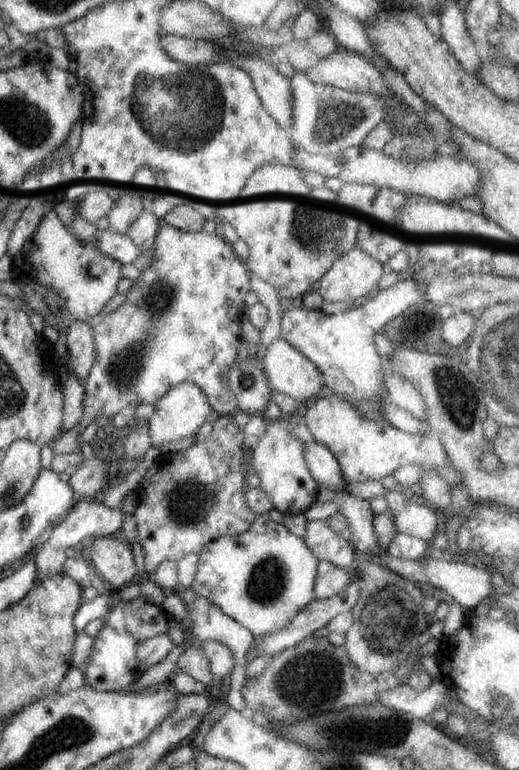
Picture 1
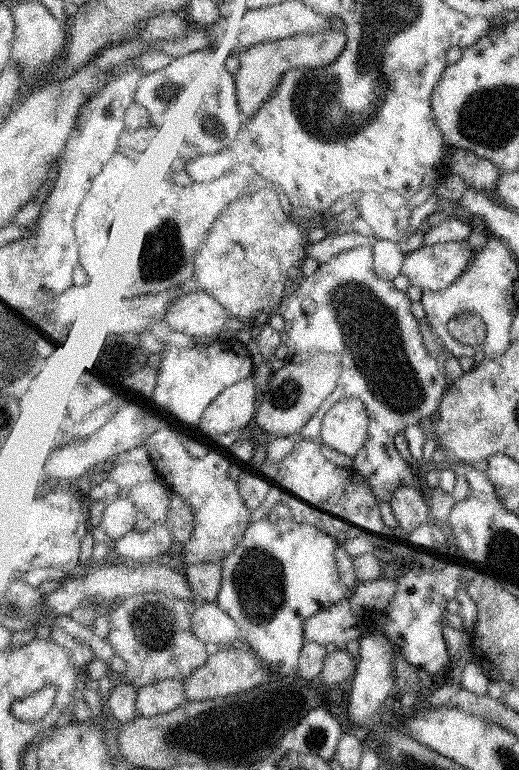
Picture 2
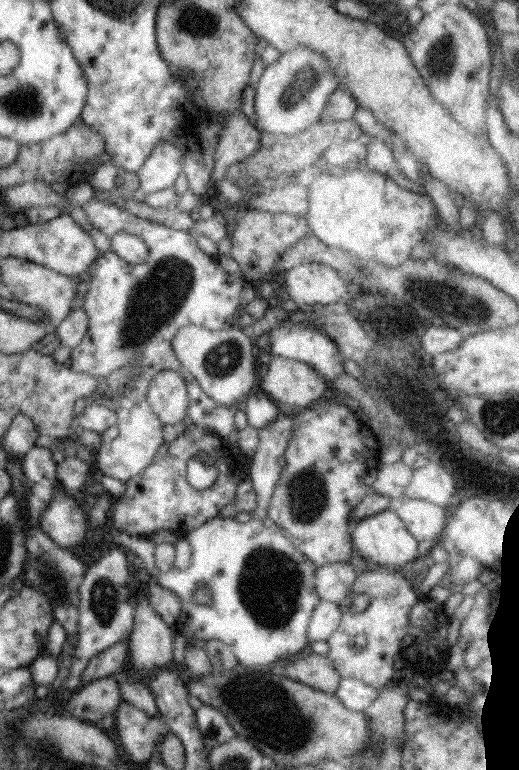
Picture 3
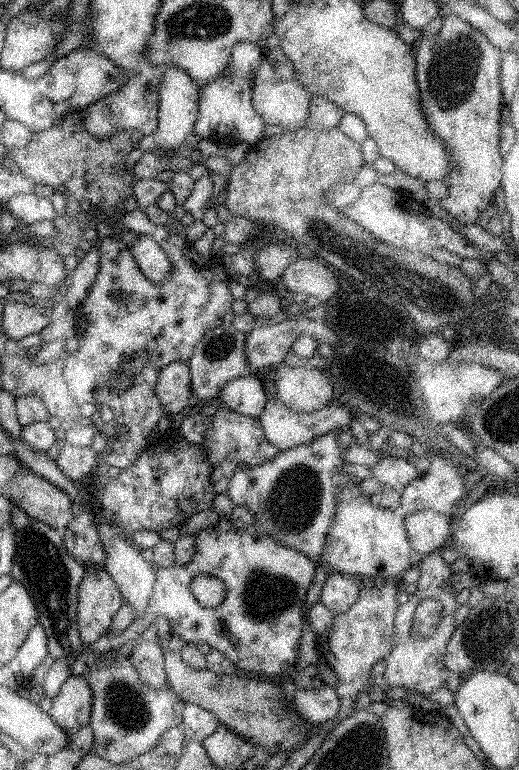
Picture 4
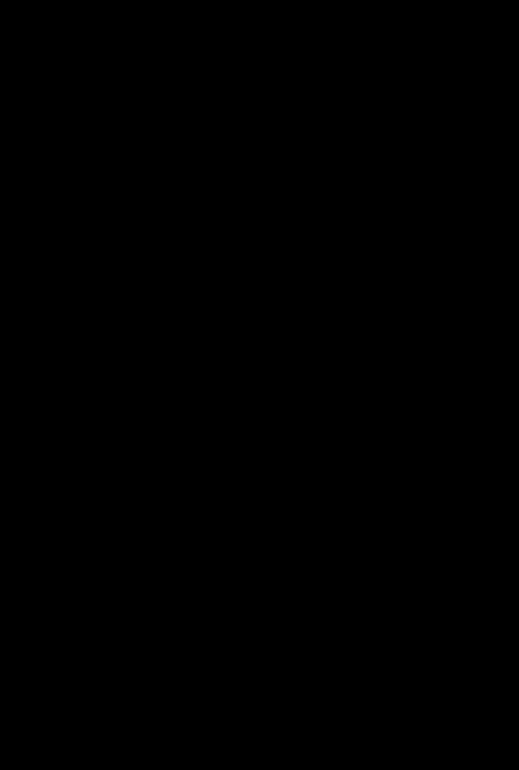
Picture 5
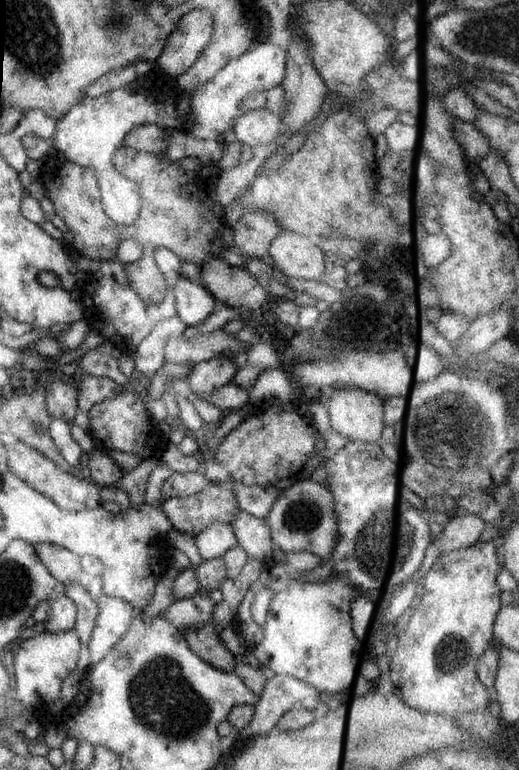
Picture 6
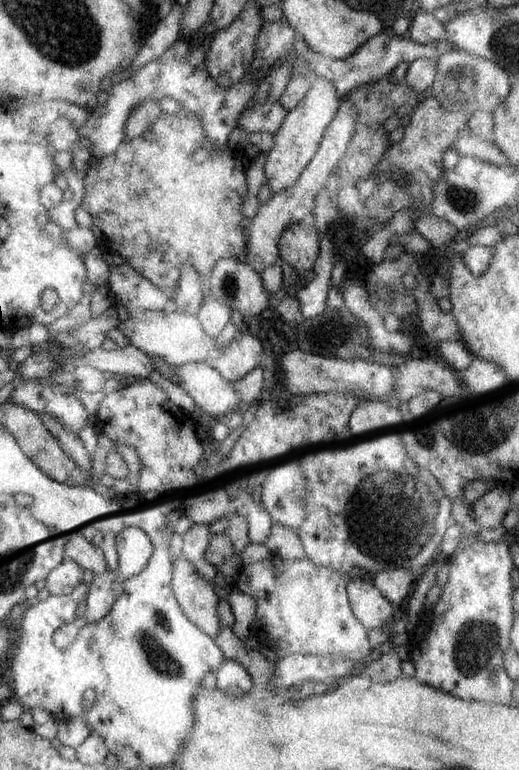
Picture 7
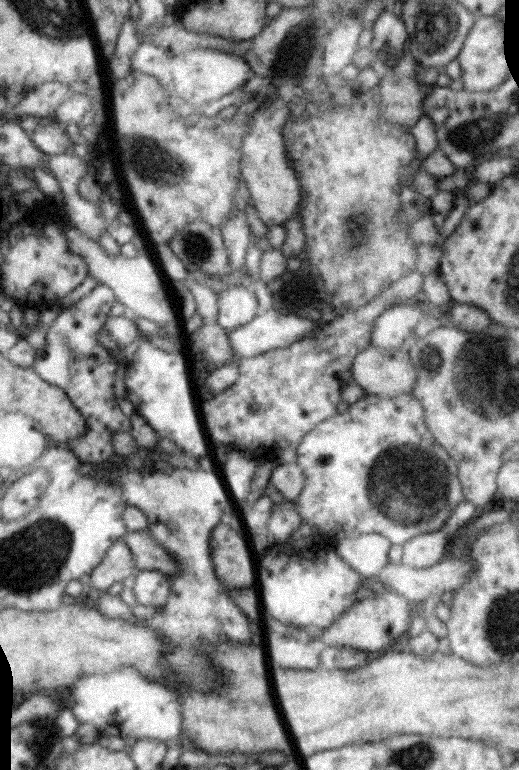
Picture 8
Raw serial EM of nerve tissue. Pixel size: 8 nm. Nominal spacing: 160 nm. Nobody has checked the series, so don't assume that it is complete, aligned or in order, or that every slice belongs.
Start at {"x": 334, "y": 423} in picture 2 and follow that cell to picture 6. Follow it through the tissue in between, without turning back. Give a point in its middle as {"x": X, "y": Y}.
{"x": 215, "y": 374}

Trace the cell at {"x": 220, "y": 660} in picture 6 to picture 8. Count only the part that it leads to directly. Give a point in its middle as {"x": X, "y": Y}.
{"x": 234, "y": 562}

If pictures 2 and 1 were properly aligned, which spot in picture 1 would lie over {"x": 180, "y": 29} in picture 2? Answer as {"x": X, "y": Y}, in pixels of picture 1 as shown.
{"x": 328, "y": 41}

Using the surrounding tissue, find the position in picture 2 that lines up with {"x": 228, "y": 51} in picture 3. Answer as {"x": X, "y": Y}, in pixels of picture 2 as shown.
{"x": 275, "y": 68}

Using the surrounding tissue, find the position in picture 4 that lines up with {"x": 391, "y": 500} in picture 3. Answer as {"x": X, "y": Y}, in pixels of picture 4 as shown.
{"x": 386, "y": 507}

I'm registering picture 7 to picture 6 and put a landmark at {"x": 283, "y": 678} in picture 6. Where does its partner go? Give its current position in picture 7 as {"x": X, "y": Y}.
{"x": 276, "y": 660}

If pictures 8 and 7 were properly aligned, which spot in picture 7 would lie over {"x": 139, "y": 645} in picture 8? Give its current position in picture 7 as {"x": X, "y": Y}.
{"x": 88, "y": 650}

